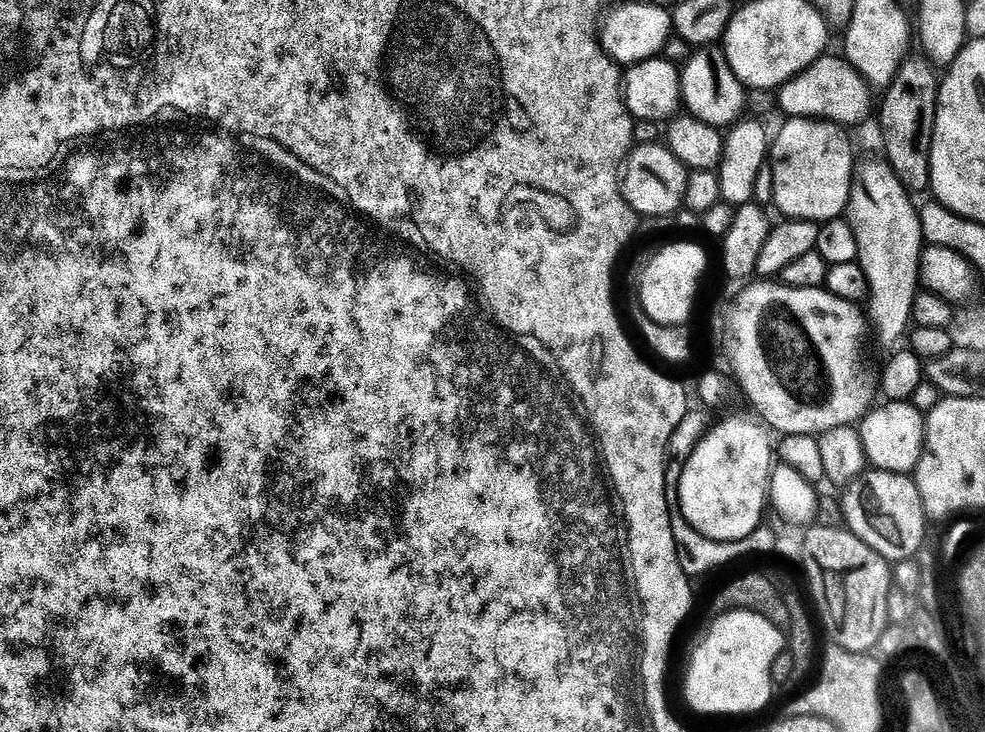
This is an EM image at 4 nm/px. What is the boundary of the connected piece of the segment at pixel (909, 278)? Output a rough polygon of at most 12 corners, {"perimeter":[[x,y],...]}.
{"perimeter":[[895,172],[853,185],[858,238],[876,324],[912,324],[925,243],[919,209]]}

